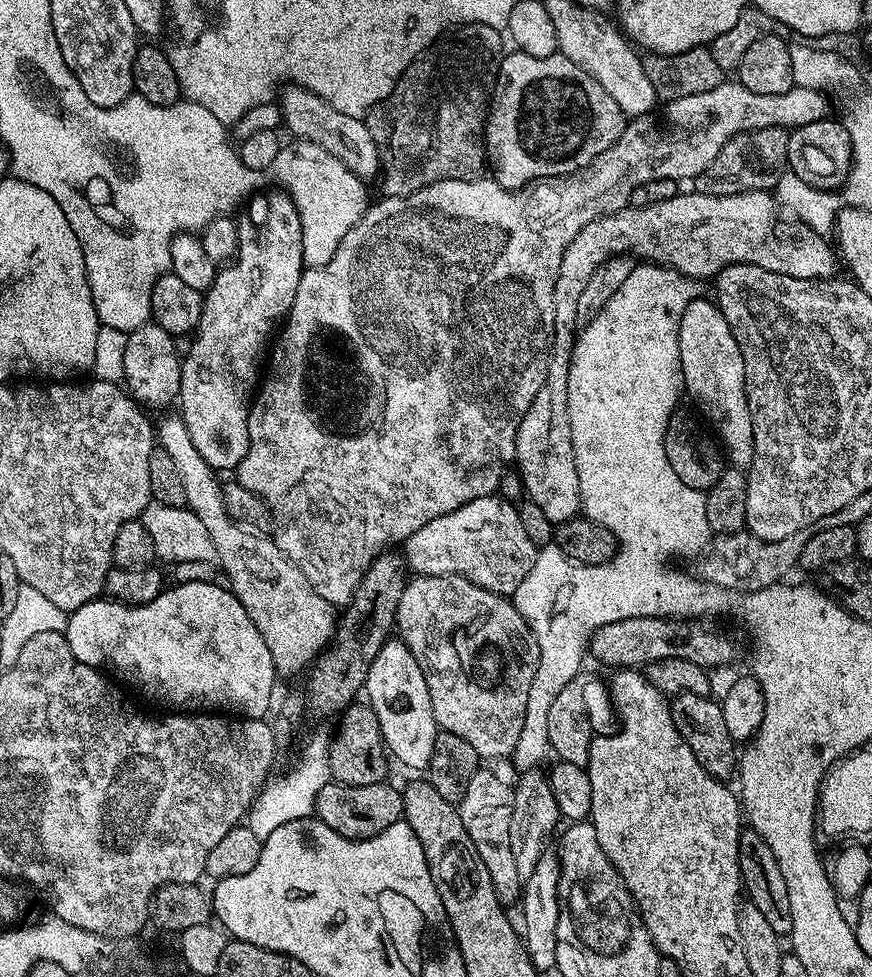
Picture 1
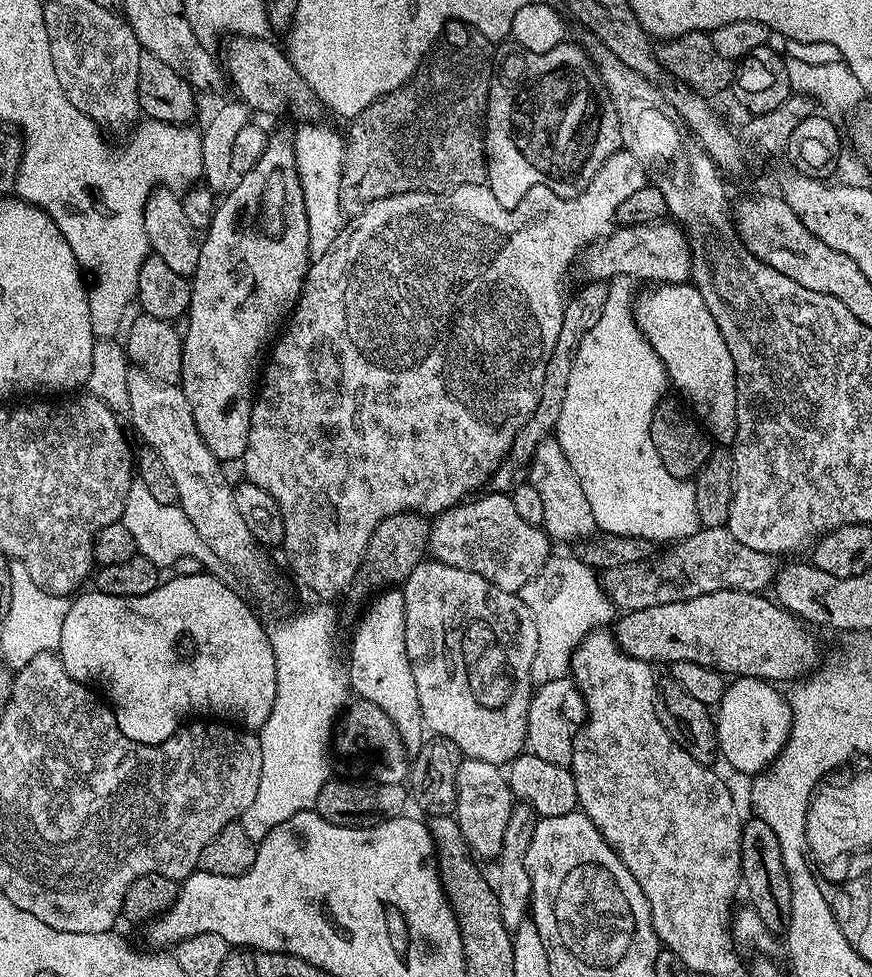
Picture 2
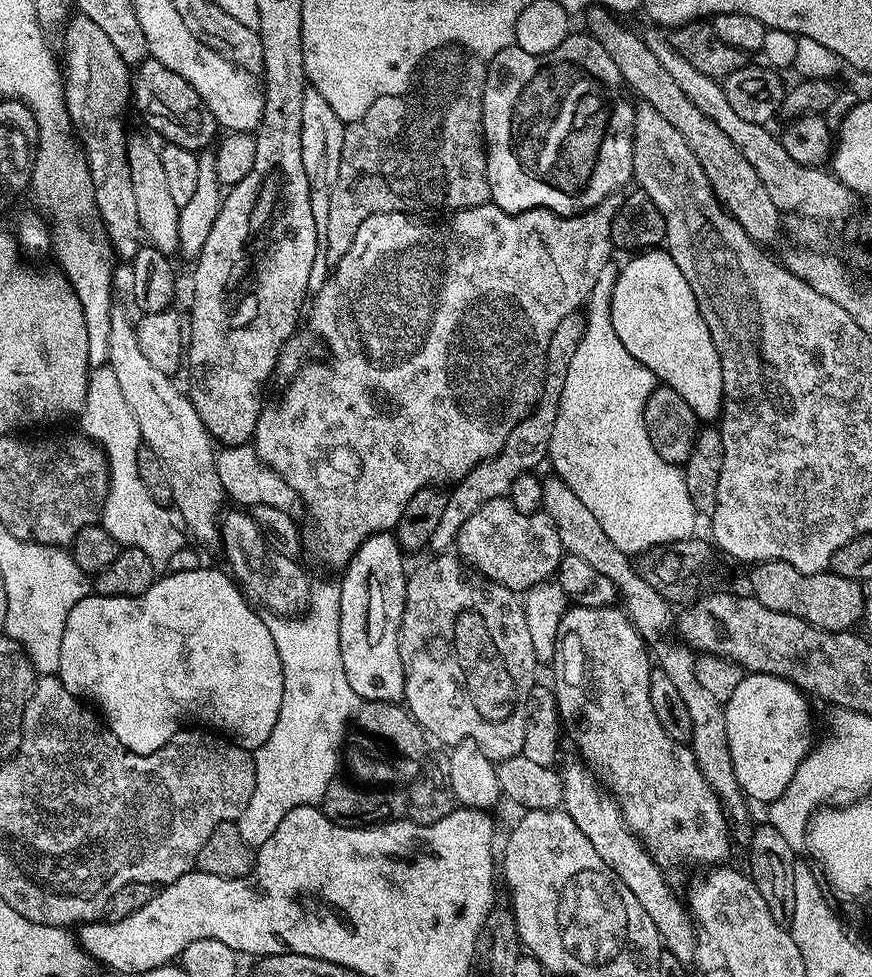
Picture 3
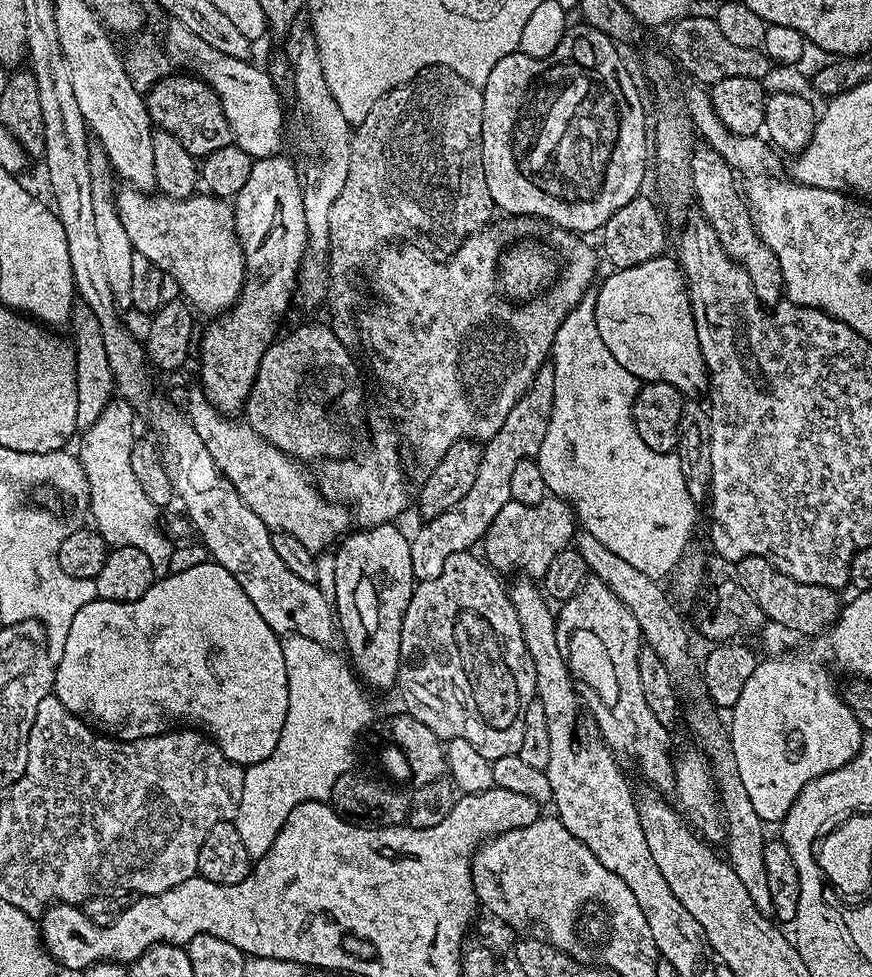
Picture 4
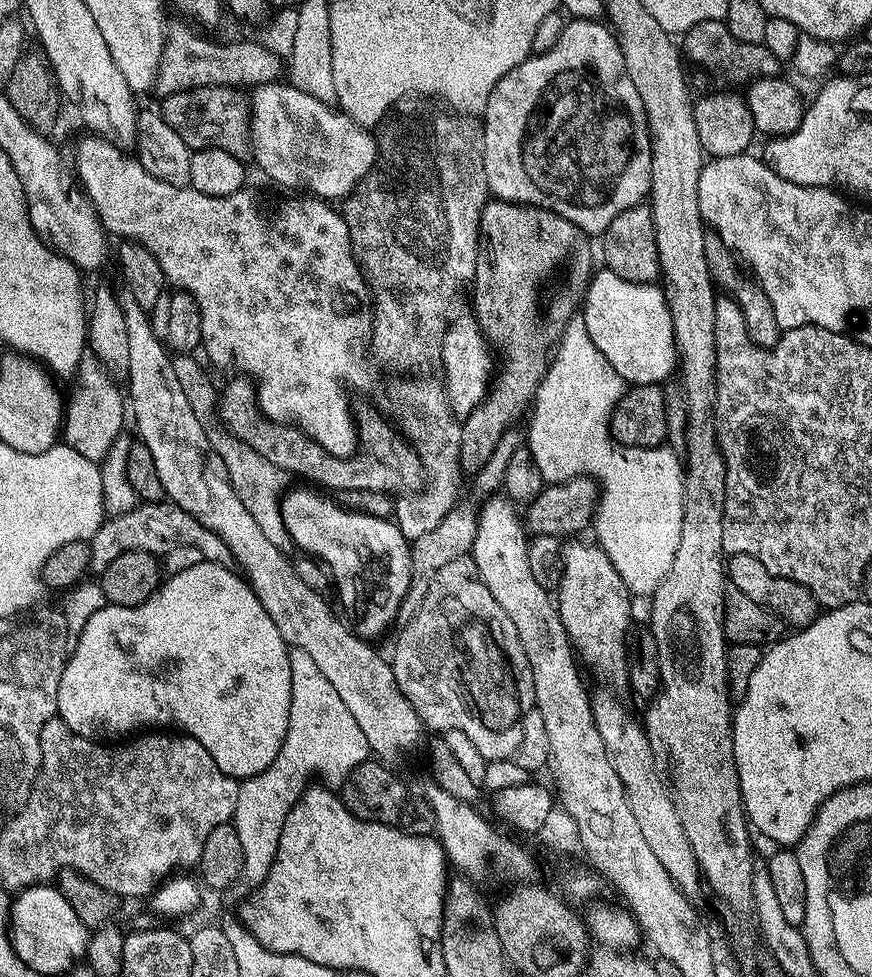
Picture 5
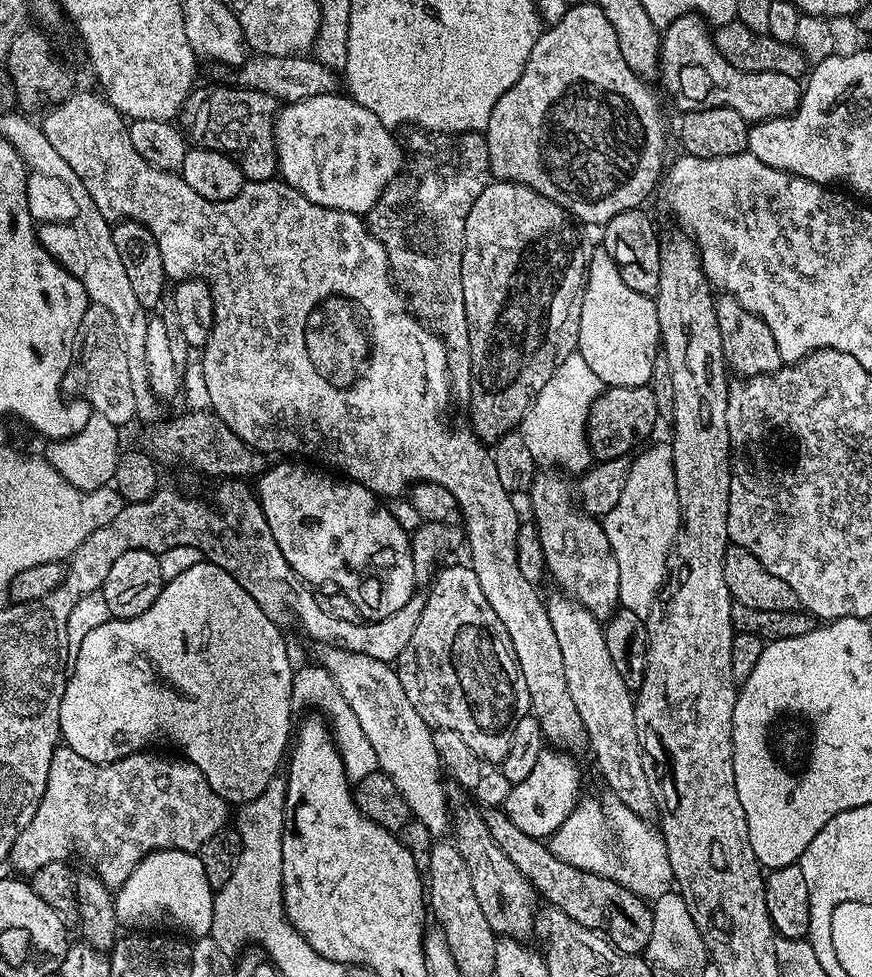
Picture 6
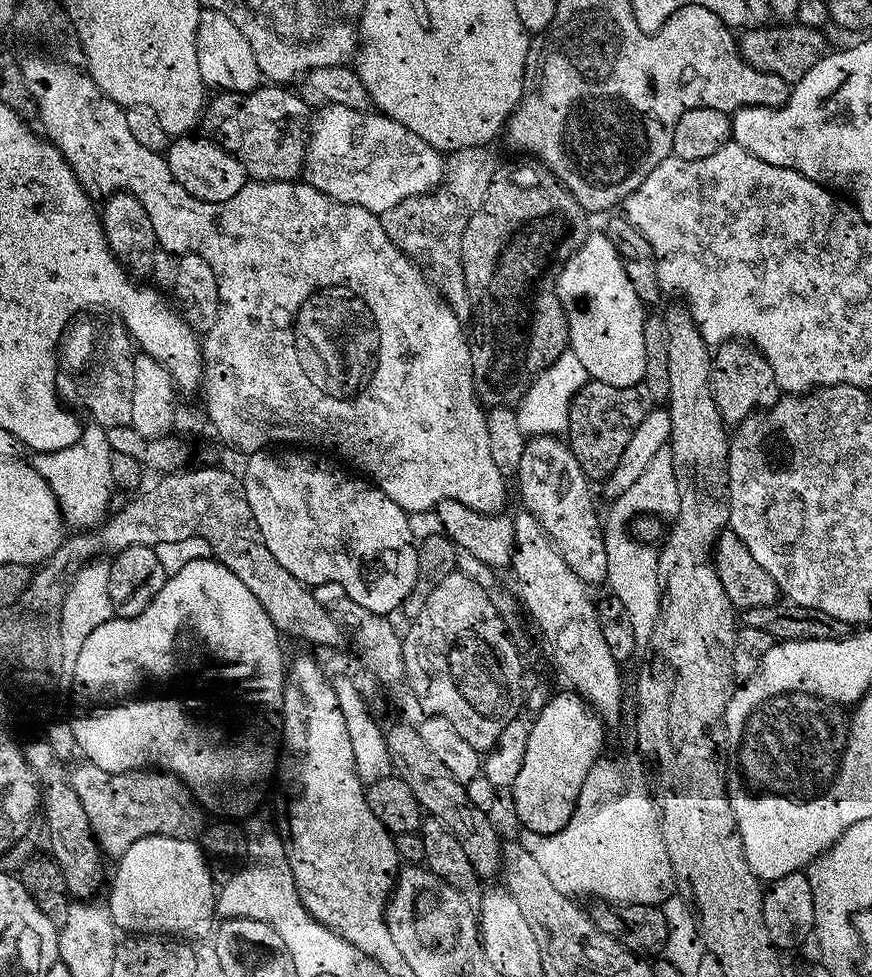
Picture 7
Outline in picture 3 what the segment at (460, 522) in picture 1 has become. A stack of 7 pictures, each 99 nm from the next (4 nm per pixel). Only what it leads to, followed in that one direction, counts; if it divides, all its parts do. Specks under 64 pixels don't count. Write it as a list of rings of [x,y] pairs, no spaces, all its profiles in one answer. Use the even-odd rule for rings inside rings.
[[[507,498],[491,500],[486,502],[486,506],[474,510],[474,514],[470,514],[470,518],[466,518],[466,522],[462,524],[462,530],[458,530],[454,548],[468,567],[475,568],[486,579],[506,586],[517,594],[527,592],[536,584],[551,581],[557,575],[560,561],[566,555],[562,542],[558,538],[558,526],[554,526],[554,522],[543,510],[522,514]]]

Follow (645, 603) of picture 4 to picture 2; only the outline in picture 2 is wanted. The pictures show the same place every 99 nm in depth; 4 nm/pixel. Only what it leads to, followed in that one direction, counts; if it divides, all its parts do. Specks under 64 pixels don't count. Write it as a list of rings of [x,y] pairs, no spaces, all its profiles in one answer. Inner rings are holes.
[[[554,438],[544,440],[542,446],[534,450],[534,458],[528,467],[526,480],[534,486],[534,490],[538,490],[538,494],[542,497],[544,508],[542,527],[553,541],[584,542],[597,531],[596,514],[590,510],[590,502],[586,500],[586,493],[582,490],[582,482],[578,482],[578,474],[574,474],[557,440]]]

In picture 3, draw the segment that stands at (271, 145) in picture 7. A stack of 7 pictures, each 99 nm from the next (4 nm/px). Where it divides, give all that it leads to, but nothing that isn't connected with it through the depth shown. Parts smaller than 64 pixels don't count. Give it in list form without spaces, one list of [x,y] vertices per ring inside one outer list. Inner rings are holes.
[[[149,58],[138,65],[131,81],[131,103],[140,111],[145,126],[157,132],[161,141],[176,144],[188,152],[199,153],[217,139],[218,125],[214,114],[210,114],[206,102],[198,98],[198,90],[194,90],[186,78],[174,74],[174,70],[166,70],[162,62]]]

